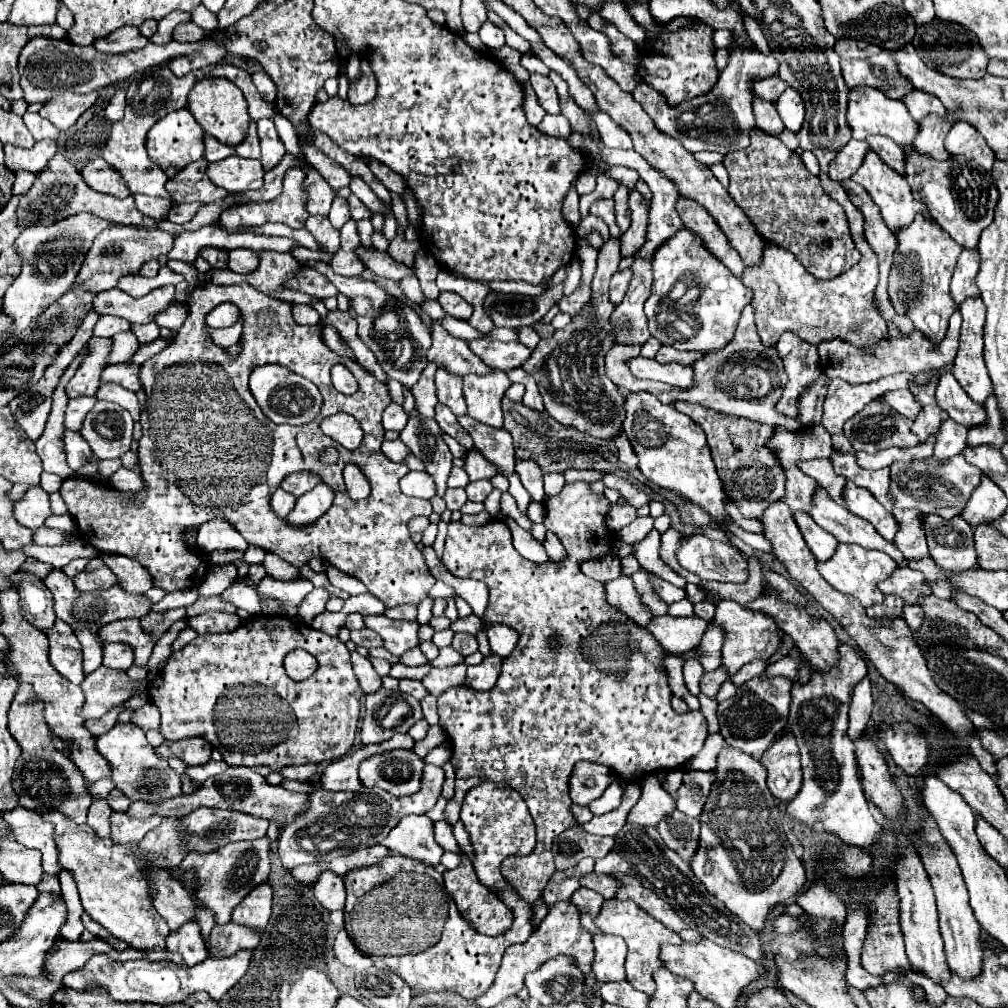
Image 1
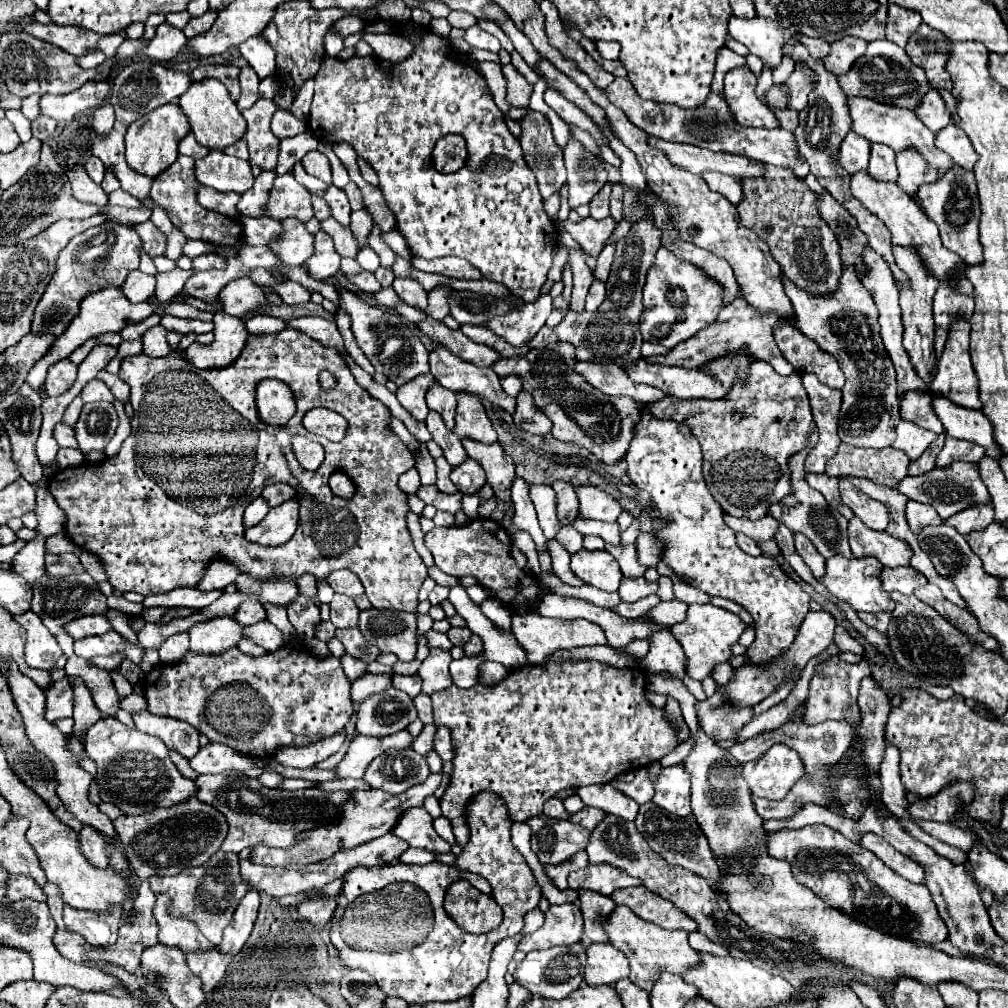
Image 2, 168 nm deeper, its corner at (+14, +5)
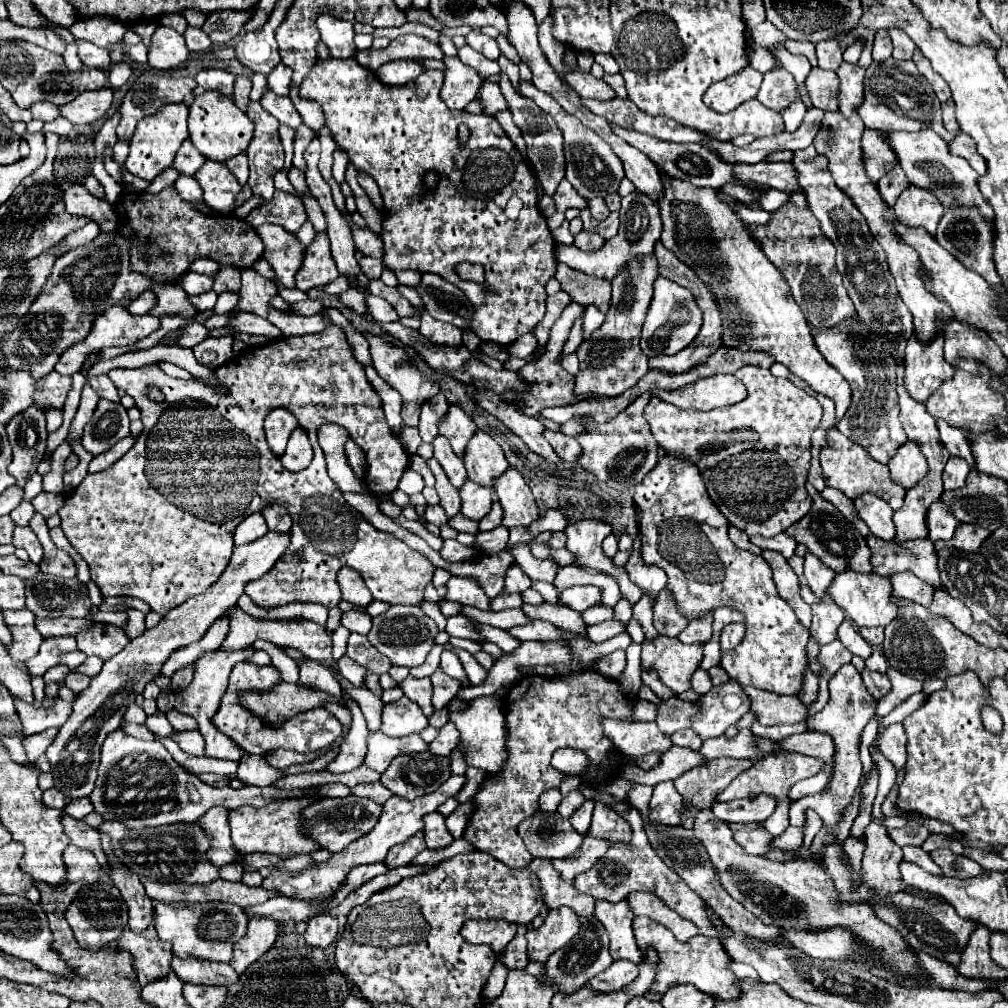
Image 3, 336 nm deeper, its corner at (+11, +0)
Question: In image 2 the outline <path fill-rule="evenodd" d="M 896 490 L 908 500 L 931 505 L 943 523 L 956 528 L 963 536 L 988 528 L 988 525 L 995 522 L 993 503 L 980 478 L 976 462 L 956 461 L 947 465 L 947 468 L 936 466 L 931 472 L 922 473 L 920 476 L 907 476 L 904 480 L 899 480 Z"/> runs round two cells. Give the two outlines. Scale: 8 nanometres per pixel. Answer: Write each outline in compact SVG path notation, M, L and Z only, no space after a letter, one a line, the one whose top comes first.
M956 461L947 465L947 468L936 466L931 472L922 473L920 476L907 476L904 480L899 480L896 490L904 494L908 500L931 505L942 520L973 505L991 502L976 462Z
M993 503L977 504L971 508L964 509L943 520L943 523L957 529L957 532L963 536L968 536L975 530L988 528L988 525L995 522L995 512Z

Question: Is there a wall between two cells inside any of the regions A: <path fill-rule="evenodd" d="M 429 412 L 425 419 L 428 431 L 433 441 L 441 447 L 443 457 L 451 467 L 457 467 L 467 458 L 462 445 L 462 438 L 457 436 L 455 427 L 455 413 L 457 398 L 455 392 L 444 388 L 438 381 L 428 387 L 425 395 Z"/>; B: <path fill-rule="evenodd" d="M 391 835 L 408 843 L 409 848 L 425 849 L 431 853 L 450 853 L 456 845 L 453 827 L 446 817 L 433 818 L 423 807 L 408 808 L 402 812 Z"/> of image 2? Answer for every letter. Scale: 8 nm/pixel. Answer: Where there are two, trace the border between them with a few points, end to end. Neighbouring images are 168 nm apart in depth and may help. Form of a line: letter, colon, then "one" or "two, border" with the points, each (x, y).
A: two, border (429, 410), (435, 410), (443, 422), (450, 428), (453, 428)
B: two, border (433, 818), (432, 827), (451, 846)

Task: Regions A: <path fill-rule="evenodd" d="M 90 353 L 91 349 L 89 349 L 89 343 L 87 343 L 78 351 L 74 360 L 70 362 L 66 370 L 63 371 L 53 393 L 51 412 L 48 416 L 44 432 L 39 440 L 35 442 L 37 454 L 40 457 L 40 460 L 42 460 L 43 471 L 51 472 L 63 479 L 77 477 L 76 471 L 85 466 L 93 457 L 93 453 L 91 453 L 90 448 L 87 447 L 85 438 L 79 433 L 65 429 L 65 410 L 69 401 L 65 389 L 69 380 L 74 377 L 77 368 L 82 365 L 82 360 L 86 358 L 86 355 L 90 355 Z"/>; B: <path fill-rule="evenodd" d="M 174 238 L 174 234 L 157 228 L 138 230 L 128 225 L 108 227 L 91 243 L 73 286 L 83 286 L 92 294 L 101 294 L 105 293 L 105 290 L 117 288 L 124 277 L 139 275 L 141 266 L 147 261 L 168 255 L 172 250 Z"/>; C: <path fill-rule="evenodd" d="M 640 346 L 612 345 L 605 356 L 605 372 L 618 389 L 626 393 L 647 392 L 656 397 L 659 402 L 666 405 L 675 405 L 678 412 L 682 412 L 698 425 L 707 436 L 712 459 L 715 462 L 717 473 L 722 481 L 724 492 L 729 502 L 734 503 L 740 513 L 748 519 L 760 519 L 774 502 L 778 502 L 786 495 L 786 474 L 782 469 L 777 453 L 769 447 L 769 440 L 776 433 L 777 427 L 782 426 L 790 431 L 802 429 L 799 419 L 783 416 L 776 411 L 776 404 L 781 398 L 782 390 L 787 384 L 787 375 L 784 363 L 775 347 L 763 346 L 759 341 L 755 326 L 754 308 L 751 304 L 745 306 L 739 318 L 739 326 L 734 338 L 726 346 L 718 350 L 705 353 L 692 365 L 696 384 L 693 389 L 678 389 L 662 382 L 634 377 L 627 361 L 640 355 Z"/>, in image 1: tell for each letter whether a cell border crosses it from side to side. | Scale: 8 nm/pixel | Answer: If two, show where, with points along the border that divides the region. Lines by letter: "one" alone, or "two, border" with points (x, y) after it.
A: two, border (65, 429), (63, 444), (66, 462), (75, 471)
B: one
C: two, border (675, 404), (678, 400), (697, 403), (729, 415), (768, 422), (776, 427)

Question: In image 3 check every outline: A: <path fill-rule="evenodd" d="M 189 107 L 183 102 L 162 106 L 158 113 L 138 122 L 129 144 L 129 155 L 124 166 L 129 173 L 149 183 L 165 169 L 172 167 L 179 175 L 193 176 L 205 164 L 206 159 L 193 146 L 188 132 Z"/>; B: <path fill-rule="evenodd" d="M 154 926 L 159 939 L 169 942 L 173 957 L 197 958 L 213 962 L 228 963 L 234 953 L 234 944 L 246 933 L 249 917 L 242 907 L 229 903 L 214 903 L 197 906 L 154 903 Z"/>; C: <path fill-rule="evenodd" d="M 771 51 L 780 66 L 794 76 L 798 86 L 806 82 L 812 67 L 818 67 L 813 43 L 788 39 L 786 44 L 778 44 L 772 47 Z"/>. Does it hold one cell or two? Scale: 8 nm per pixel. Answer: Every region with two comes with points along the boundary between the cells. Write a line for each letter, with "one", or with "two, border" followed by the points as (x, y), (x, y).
A: two, border (188, 138), (179, 146), (171, 162), (172, 166)
B: one
C: two, border (784, 45), (788, 51), (794, 54), (803, 54), (812, 66)

